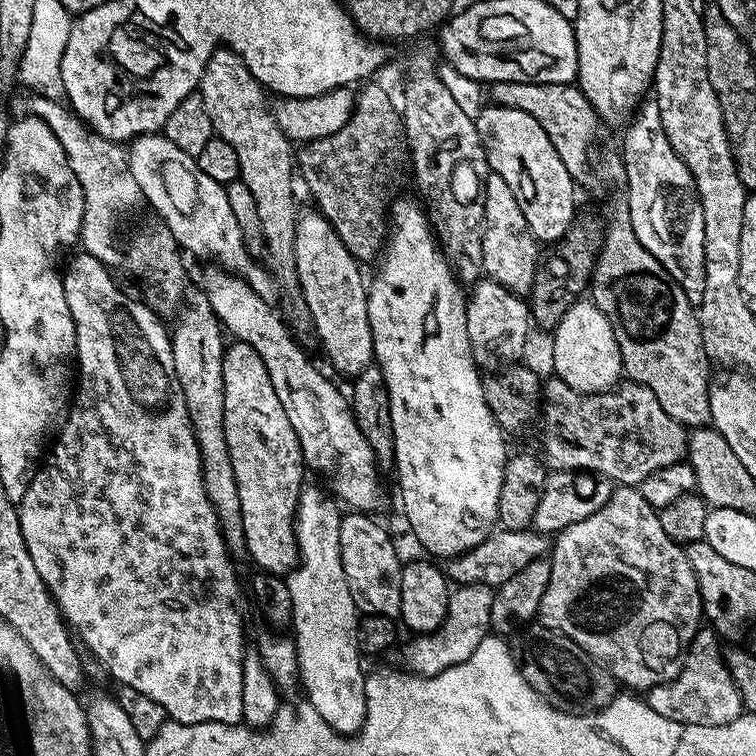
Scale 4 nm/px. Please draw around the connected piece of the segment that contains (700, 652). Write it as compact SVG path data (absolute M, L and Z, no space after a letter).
M701 627L696 637L686 645L686 655L683 657L679 676L667 684L647 689L646 703L650 706L650 710L662 714L662 718L694 726L726 726L737 720L745 711L745 706L738 694L738 686L734 686L734 678L730 678L730 670L724 661L724 652L720 644L722 645L722 640L715 628Z

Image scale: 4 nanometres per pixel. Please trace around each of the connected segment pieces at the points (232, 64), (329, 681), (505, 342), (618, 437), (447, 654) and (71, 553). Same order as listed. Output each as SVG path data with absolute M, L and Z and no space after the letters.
M219 47L206 62L204 73L198 85L198 95L206 106L206 114L210 114L212 131L217 137L230 146L234 146L234 154L238 158L240 180L250 190L254 203L258 205L258 218L262 221L262 234L264 235L264 256L266 267L274 279L277 289L288 296L296 296L300 290L298 274L296 273L296 259L294 258L294 234L298 219L296 208L296 192L292 189L292 176L294 180L294 144L288 135L278 126L272 117L271 107L263 104L265 89L260 81L256 80L250 70L242 62L238 54L234 54L226 47Z
M305 486L300 490L296 507L296 544L300 547L300 559L286 577L292 599L290 628L291 631L296 631L294 643L298 680L302 688L304 684L304 692L308 695L305 696L307 703L312 704L314 710L318 710L326 726L330 726L341 736L354 736L366 722L366 686L364 685L366 668L360 665L362 653L358 642L361 617L354 606L354 598L350 598L350 586L346 586L346 574L342 574L342 558L338 542L342 508L327 491L325 492L311 486Z
M482 278L471 285L466 303L466 334L470 334L470 350L477 368L499 370L515 365L528 344L530 308L525 297L514 295L498 282Z
M558 378L542 388L544 456L549 469L590 472L620 486L638 486L654 470L674 466L688 455L688 432L662 406L646 386L621 383L607 392L575 392Z
M463 584L453 587L448 598L448 609L442 626L436 632L420 634L412 638L412 641L404 648L405 665L403 664L403 667L409 673L418 676L436 676L450 666L458 666L462 662L466 662L466 658L470 658L470 654L474 654L474 650L478 650L478 642L482 642L482 638L486 638L490 634L492 626L490 622L492 593L493 589L486 584Z
M85 252L79 255L65 267L64 277L64 293L66 294L66 306L70 306L70 318L74 318L74 326L76 327L76 350L74 353L75 363L78 365L78 387L75 389L74 395L70 401L70 407L66 413L66 419L61 423L58 429L58 435L55 437L54 443L51 445L50 451L47 453L46 459L37 467L36 476L30 482L30 486L26 490L26 494L22 498L22 502L18 506L21 532L25 538L27 550L30 552L31 558L34 560L35 569L42 576L49 590L49 594L56 600L57 606L64 619L74 629L75 635L78 637L79 643L85 649L88 649L100 660L101 665L105 667L106 672L113 681L117 680L117 685L133 688L138 690L138 694L146 694L149 702L162 706L165 717L169 721L178 724L201 724L202 722L222 722L223 724L240 724L244 719L244 711L242 710L242 666L244 665L244 653L246 651L246 643L244 644L244 628L240 625L240 620L236 617L236 612L232 608L236 608L240 604L240 580L236 577L236 568L233 557L230 555L227 546L224 544L224 536L220 532L220 519L216 517L216 507L210 502L210 498L206 494L206 486L204 485L204 471L202 470L202 458L200 457L200 447L196 441L196 435L192 429L190 422L190 414L186 410L186 398L182 394L182 386L178 382L178 374L174 374L174 354L172 353L172 338L169 329L164 328L164 324L159 320L161 317L157 315L151 307L147 308L140 300L135 300L132 296L127 296L118 285L112 281L109 267L100 259L94 258Z

